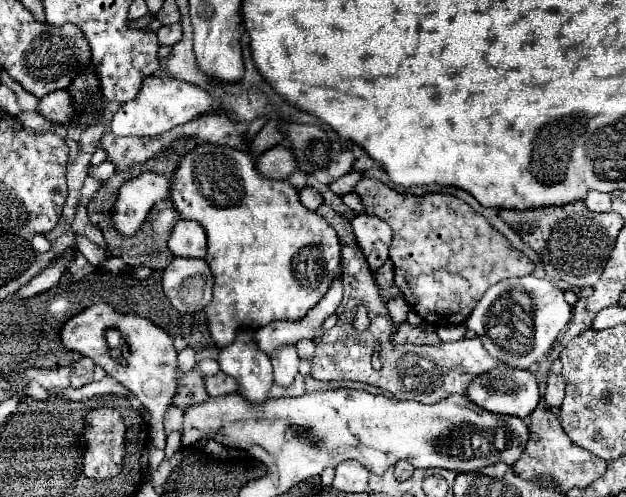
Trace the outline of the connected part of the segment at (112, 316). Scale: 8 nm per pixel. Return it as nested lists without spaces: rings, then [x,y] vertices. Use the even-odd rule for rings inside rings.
[[[94,304],[86,308],[86,312],[76,314],[70,318],[62,332],[62,342],[66,348],[80,352],[82,356],[92,358],[100,368],[106,370],[108,376],[118,380],[122,386],[132,390],[144,408],[152,414],[150,418],[150,440],[156,448],[166,446],[166,432],[164,432],[164,412],[168,408],[168,402],[176,394],[176,348],[172,342],[172,336],[168,336],[162,328],[154,326],[148,318],[142,318],[138,314],[120,314],[108,304]],[[110,328],[116,328],[122,334],[122,346],[110,348],[106,342],[106,332]]]

